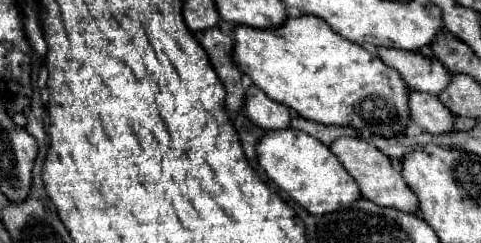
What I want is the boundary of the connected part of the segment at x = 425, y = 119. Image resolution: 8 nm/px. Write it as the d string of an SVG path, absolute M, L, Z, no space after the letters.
M411 91L413 121L429 133L453 133L455 115L437 99L437 95Z

